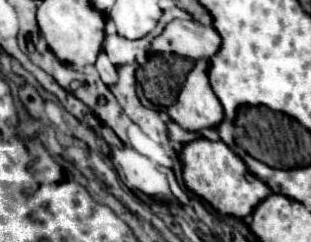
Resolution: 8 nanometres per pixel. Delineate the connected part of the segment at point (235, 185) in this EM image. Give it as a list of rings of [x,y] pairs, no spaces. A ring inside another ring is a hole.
[[[197,138],[181,148],[179,160],[183,166],[185,186],[193,194],[197,194],[199,198],[209,202],[223,216],[245,218],[253,212],[253,208],[261,200],[265,200],[271,194],[269,186],[265,182],[261,182],[259,178],[255,178],[243,164],[243,160],[237,154],[233,154],[221,140],[211,142],[207,138]]]

